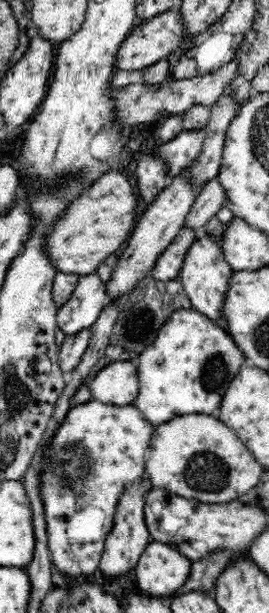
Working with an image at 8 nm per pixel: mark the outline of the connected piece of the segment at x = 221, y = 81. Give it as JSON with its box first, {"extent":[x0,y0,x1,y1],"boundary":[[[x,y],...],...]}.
{"extent":[112,52,240,127],"boundary":[[[240,52],[236,53],[228,64],[221,66],[214,73],[184,80],[166,81],[158,86],[132,83],[124,87],[113,87],[112,97],[114,97],[114,115],[116,115],[114,119],[122,127],[130,124],[136,125],[140,122],[149,124],[163,111],[176,115],[182,114],[185,110],[197,104],[211,107],[220,98],[220,95],[224,93],[224,90],[228,88],[228,84],[236,78],[238,60],[240,60]]]}

